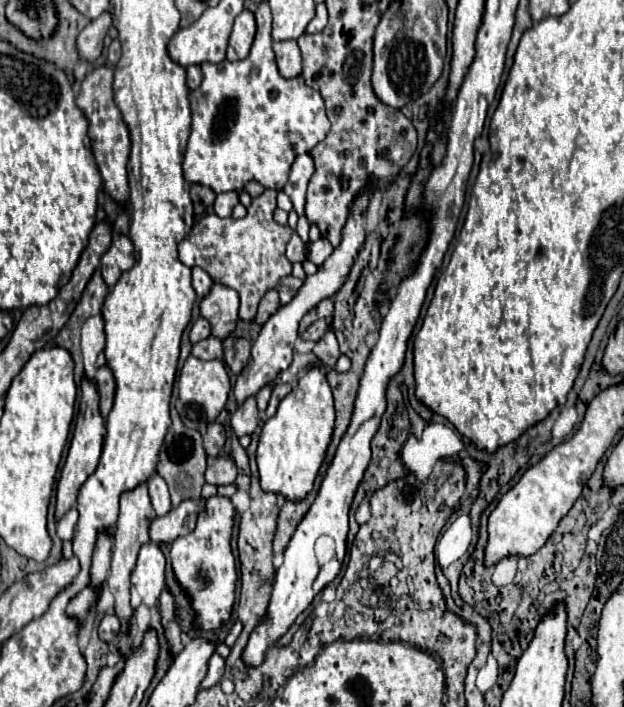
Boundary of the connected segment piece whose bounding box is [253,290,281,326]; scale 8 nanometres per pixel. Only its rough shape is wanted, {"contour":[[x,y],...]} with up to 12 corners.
{"contour":[[277,290],[261,298],[253,322],[263,326],[275,310],[279,310]]}

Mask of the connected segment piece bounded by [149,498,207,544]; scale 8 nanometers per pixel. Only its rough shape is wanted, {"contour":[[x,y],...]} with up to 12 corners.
{"contour":[[205,498],[183,500],[155,518],[151,540],[171,544],[195,528]]}

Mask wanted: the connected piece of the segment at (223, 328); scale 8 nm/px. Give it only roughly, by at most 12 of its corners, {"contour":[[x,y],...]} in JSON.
{"contour":[[213,284],[199,300],[211,334],[227,338],[237,322],[239,296]]}

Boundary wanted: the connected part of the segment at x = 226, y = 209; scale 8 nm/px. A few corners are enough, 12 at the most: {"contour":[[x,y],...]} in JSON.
{"contour":[[237,192],[217,194],[213,210],[217,216],[231,216],[239,202]]}

